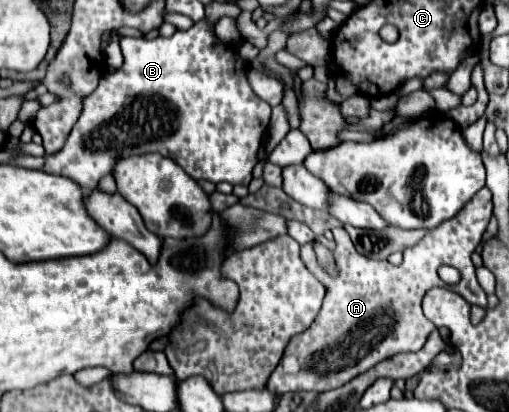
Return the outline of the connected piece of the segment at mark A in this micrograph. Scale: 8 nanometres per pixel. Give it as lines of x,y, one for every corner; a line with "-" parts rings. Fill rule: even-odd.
485,186
453,218
441,222
429,232
427,238
407,248
399,266
393,266
387,260
373,260
359,254
349,234
343,228
335,228
333,236
337,248
333,250
333,254
339,266
339,278
327,278
327,274
319,270
313,244
301,246
301,260
307,270
325,286
325,300
313,324
305,332
289,340
279,366
271,374
269,390
275,394
297,390
313,390
321,394
347,384
381,360
387,360
401,352
419,350
425,344
429,332
435,328
421,310
425,292
435,286
453,290
471,304
487,306
487,296
475,278
471,254
477,244
481,244
491,214
491,192
-
443,264
453,266
461,272
461,280
457,284
447,284
439,278
437,270

